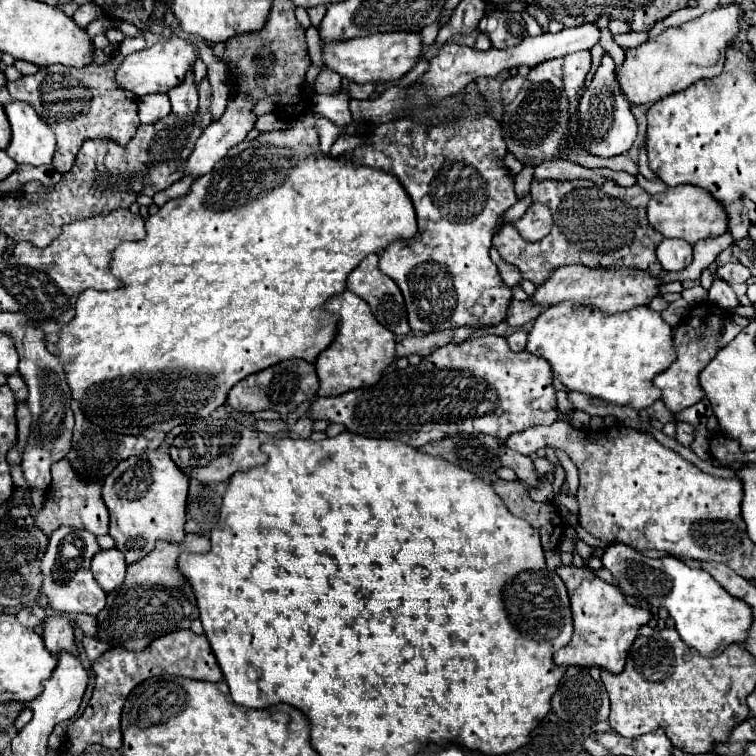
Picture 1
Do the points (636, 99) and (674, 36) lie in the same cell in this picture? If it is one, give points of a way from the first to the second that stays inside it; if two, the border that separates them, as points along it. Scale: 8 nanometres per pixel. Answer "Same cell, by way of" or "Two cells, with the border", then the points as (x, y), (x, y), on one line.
Same cell, by way of (646, 82)

